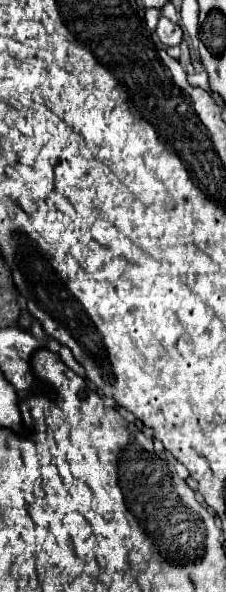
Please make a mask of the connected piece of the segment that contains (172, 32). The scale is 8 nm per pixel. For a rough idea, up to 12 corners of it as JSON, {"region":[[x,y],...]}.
{"region":[[169,18],[157,24],[157,36],[165,46],[177,46],[183,30]]}

